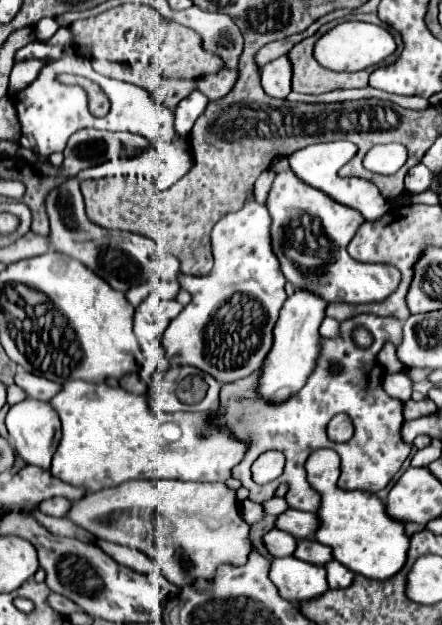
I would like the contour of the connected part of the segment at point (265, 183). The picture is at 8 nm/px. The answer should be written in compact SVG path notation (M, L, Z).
M266 170L254 184L254 196L258 198L258 204L266 206L266 198L268 198L268 192L270 192L270 186L274 182L274 172L272 170Z

